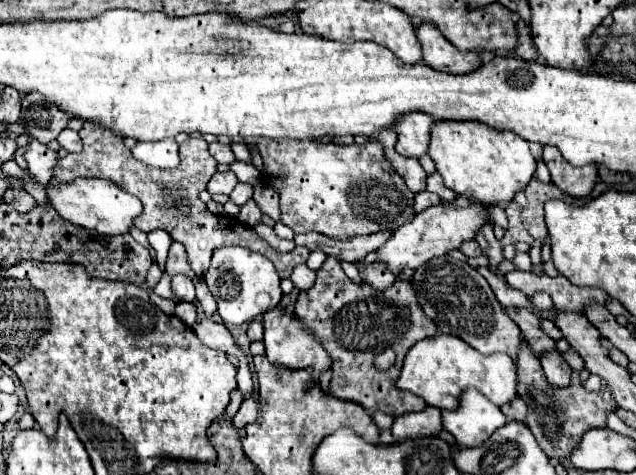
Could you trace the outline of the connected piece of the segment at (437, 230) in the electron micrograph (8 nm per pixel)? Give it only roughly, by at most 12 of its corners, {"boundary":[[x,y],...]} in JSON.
{"boundary":[[457,197],[415,215],[377,249],[391,273],[459,249],[487,223]]}

